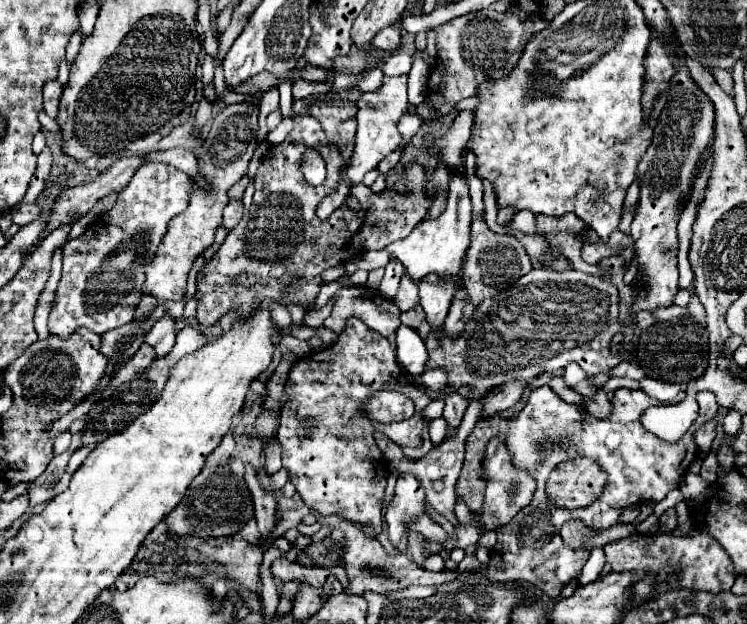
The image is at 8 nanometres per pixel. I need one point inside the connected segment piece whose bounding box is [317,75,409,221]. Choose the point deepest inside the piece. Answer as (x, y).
(377, 135)

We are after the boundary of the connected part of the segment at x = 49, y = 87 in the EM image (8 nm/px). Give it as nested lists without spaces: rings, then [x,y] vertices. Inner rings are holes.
[[[57,79],[47,81],[47,85],[43,85],[43,109],[49,117],[57,115],[61,93],[63,93],[63,85]]]

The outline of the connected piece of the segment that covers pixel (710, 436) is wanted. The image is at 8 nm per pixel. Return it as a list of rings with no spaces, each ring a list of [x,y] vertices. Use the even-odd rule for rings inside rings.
[[[711,419],[707,421],[697,433],[695,433],[695,443],[697,443],[697,449],[701,453],[709,453],[711,451],[711,445],[713,445],[713,439],[715,439],[715,425],[717,421]]]

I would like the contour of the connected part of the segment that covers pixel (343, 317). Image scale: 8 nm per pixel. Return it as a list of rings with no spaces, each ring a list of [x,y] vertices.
[[[345,287],[335,295],[333,313],[325,319],[323,327],[341,333],[345,329],[345,321],[357,317],[367,321],[367,327],[371,327],[375,333],[381,333],[381,337],[393,337],[401,325],[399,315],[401,311],[397,305],[377,289]]]

